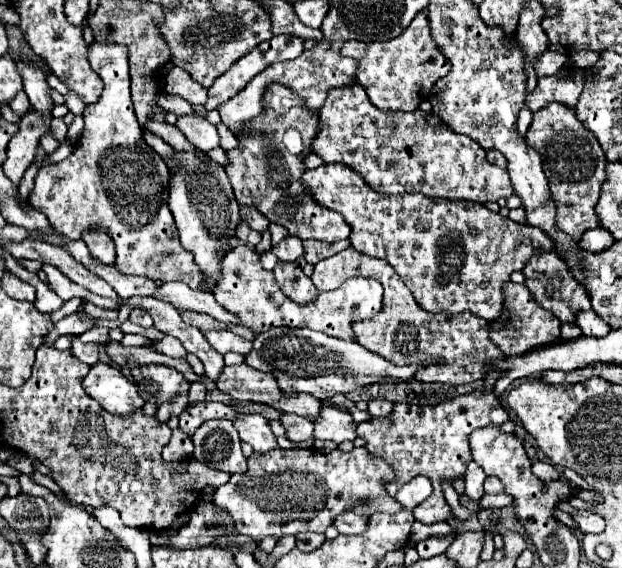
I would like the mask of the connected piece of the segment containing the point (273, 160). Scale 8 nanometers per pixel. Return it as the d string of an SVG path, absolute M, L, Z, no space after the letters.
M271 84L271 88L267 88L263 94L263 112L247 120L245 128L255 132L249 136L237 136L237 148L225 152L229 158L225 172L231 178L235 198L241 206L257 208L265 218L269 218L269 222L287 228L289 236L297 236L301 240L335 242L349 238L349 224L343 220L343 216L313 200L301 182L301 176L307 170L303 156L291 154L283 144L283 134L289 128L295 128L301 132L307 152L311 152L311 142L319 132L319 124L319 112L311 112L305 102L283 84Z

